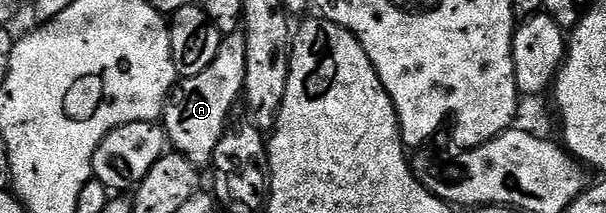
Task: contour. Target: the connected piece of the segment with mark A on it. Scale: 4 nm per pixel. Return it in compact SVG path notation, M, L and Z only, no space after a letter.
M225 35L221 39L219 55L215 55L215 63L211 63L207 71L199 71L199 75L178 80L170 93L163 109L165 135L168 144L192 165L204 167L212 162L216 145L226 136L230 124L229 112L244 94L246 75L247 47L244 36Z

